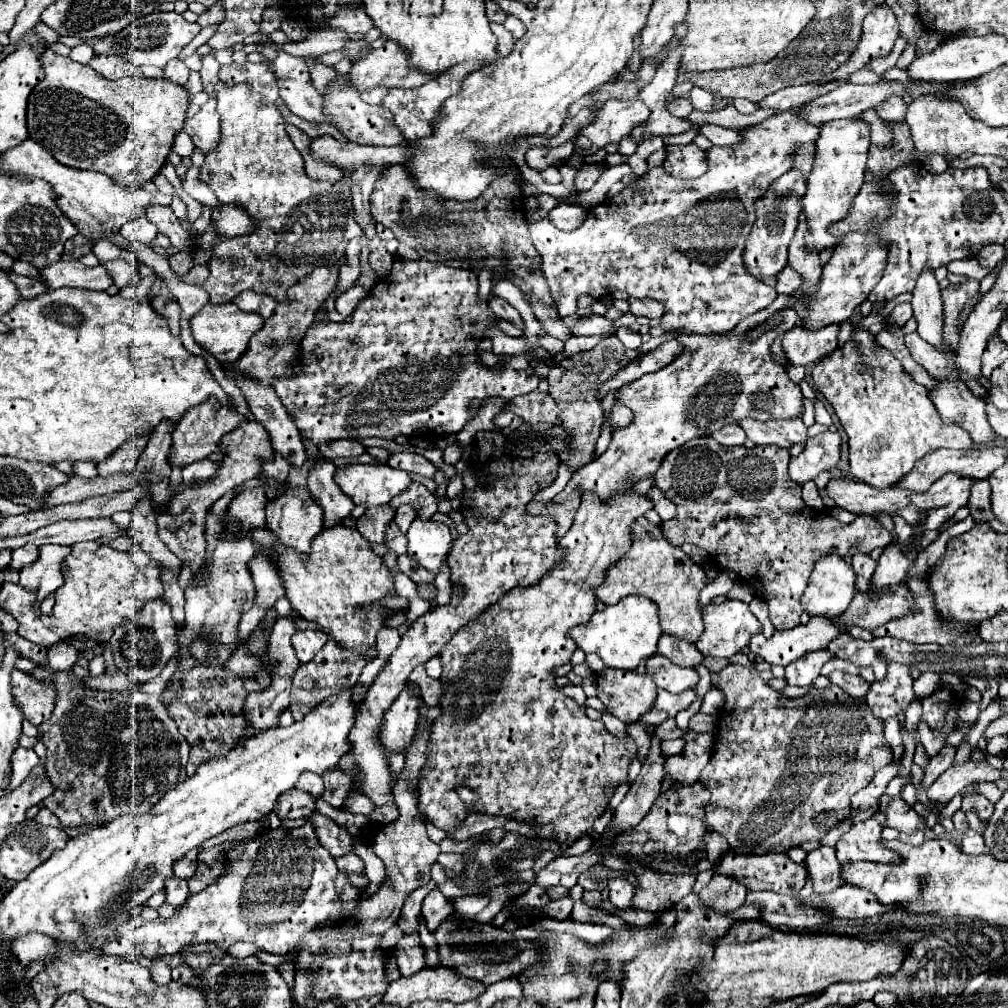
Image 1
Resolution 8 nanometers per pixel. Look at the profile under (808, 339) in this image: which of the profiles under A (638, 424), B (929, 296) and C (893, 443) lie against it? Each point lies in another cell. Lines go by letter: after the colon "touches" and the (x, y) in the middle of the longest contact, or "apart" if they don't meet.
A: touches (791, 328)
B: apart
C: touches (826, 355)

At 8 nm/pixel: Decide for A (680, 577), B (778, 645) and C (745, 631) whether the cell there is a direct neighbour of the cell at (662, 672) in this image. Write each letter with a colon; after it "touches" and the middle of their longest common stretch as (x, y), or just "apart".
A: apart
B: apart
C: apart

